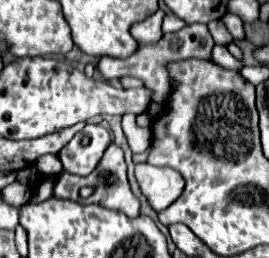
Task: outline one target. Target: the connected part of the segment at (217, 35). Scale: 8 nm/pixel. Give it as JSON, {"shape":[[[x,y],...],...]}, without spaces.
{"shape":[[[213,21],[213,23],[209,25],[209,29],[211,29],[211,33],[213,33],[213,39],[215,39],[217,43],[221,43],[221,45],[233,43],[233,37],[231,37],[231,33],[227,31],[227,27],[225,27],[221,21]]]}

